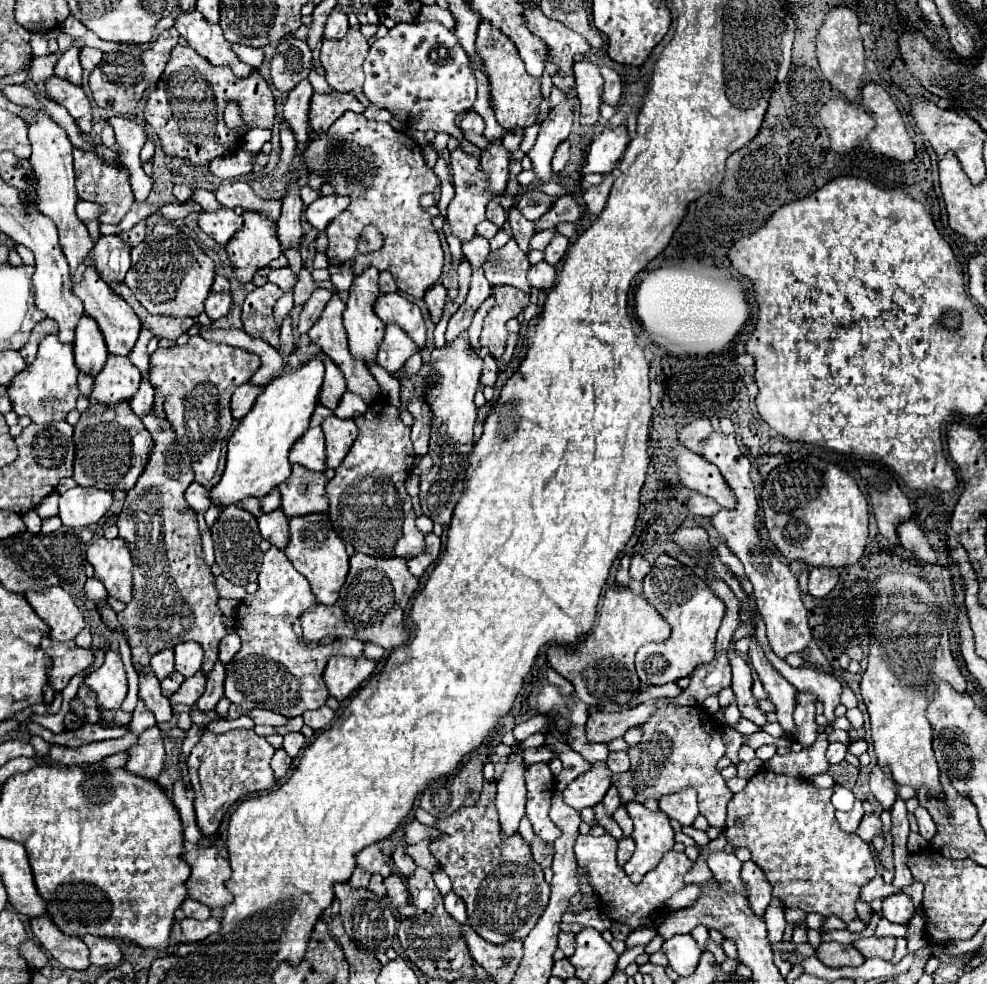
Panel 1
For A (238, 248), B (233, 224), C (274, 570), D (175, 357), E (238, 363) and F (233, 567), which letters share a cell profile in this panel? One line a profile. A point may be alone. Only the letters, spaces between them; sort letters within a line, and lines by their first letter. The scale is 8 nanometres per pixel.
A
B
C
D E
F

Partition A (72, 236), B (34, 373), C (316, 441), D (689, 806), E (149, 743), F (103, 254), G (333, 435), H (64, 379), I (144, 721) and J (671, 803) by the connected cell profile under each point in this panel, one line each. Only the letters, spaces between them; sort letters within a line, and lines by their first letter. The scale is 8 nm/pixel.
A
B H
C
D J
E
F
G
I

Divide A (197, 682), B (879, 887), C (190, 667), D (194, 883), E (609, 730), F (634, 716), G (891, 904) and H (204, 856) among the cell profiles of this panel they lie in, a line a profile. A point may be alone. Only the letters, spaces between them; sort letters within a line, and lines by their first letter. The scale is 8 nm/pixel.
A
B
C
D H
E F
G

